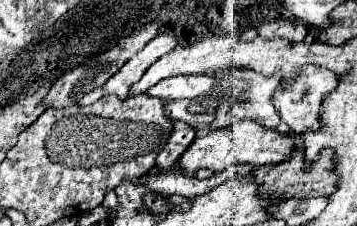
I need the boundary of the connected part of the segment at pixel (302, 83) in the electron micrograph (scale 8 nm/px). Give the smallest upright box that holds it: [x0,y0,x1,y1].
[273,66,337,134]

